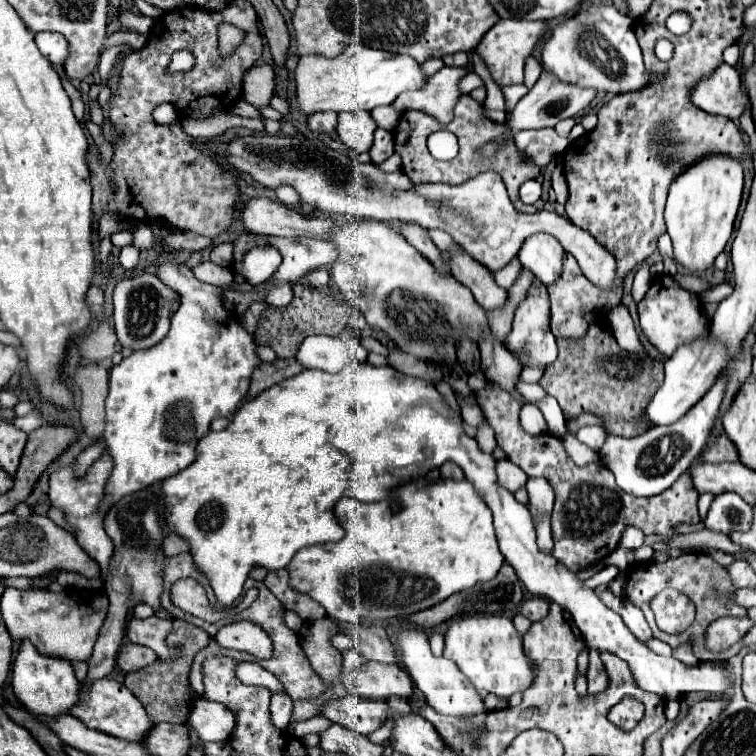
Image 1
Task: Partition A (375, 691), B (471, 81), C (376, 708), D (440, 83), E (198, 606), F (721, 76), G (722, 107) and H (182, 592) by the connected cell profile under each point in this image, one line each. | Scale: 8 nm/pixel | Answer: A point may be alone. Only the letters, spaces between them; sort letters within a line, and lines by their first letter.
A
B
C
D
E H
F G

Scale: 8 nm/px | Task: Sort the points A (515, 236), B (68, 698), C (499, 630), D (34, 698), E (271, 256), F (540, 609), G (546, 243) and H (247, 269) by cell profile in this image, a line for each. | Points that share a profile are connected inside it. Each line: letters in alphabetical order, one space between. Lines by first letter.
A
B D
C
E H
F
G

